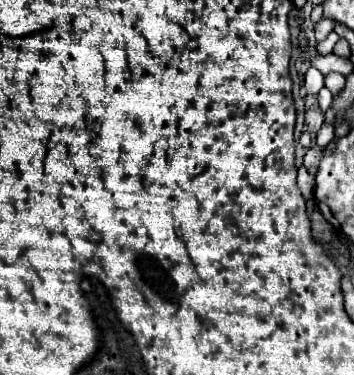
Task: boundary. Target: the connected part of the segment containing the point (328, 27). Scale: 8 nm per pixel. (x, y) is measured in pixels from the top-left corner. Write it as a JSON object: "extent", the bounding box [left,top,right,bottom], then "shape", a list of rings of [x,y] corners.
{"extent":[314,18,334,42],"shape":[[[322,18],[322,20],[314,26],[314,30],[316,30],[316,40],[320,42],[320,40],[324,40],[324,38],[334,30],[334,20],[332,20],[332,18]]]}

